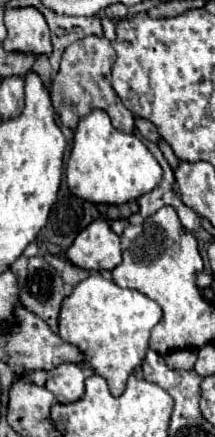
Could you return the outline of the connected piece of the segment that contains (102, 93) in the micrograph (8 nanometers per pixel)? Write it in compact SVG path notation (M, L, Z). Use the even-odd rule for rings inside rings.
M88 35L80 41L74 41L66 47L60 61L60 71L52 79L52 103L56 113L60 115L62 125L76 129L78 121L86 117L94 109L104 109L110 117L116 129L130 133L134 131L134 115L122 105L120 97L116 97L116 91L112 89L112 61L116 61L116 51L112 49L112 43L106 37Z

